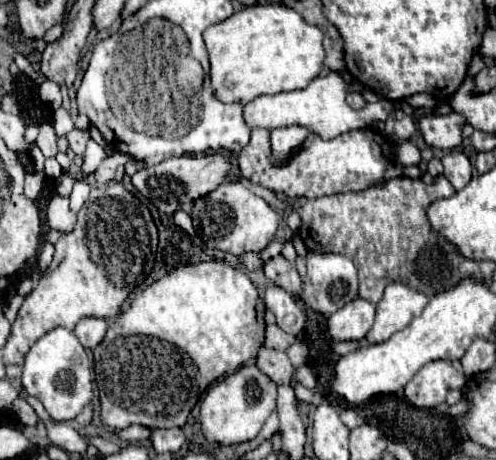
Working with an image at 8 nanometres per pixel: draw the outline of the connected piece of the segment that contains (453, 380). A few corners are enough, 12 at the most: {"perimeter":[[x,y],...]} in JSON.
{"perimeter":[[431,361],[405,385],[415,407],[445,403],[465,375]]}

